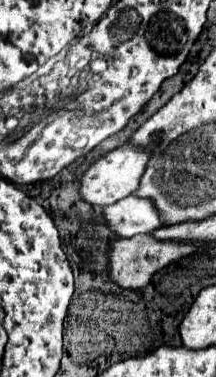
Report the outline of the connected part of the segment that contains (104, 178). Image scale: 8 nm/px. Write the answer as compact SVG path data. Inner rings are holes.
M126 143L126 145L110 151L108 155L100 157L98 161L94 161L88 167L88 171L80 179L78 191L80 191L82 201L92 205L92 207L106 207L106 205L116 203L118 199L128 197L130 193L136 191L148 159L150 159L150 147L146 147L146 151L138 151L138 147L130 147L130 143Z

